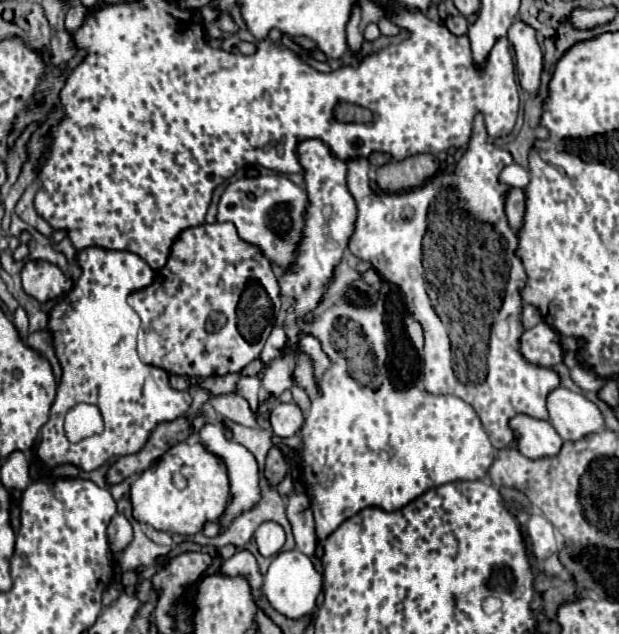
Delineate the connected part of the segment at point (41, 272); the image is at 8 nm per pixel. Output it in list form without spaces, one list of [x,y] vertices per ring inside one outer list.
[[[26,261],[22,267],[22,289],[38,303],[56,299],[72,287],[72,281],[48,261]]]

